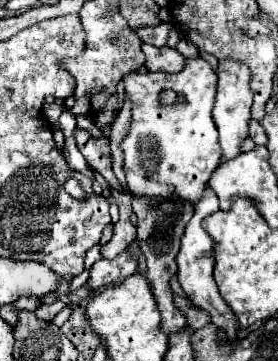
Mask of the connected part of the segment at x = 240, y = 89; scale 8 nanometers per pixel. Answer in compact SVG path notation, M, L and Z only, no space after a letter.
M222 60L218 66L218 92L214 104L214 124L220 132L220 148L222 148L222 162L236 158L240 152L240 144L248 136L248 122L250 122L250 106L252 106L252 90L248 86L250 72L244 64L234 60Z

